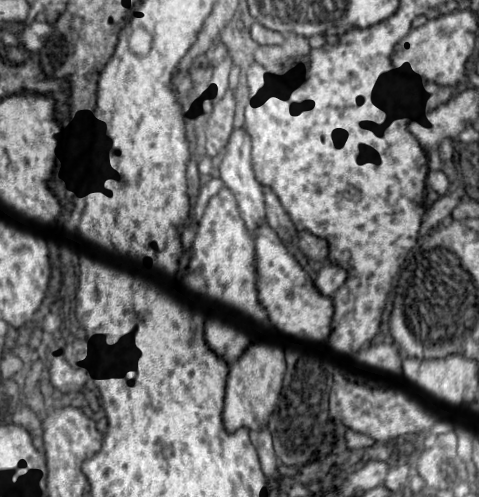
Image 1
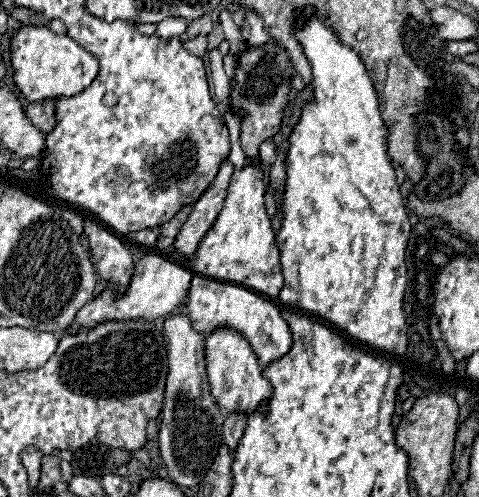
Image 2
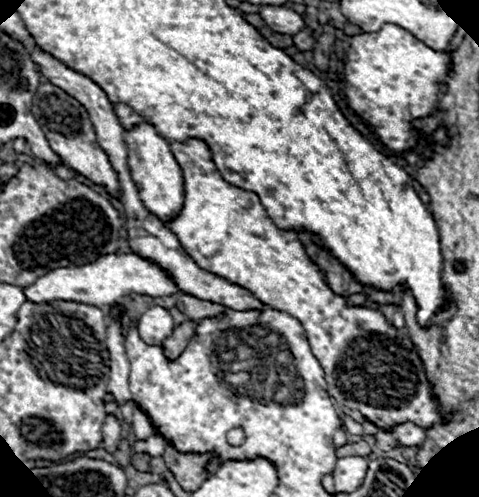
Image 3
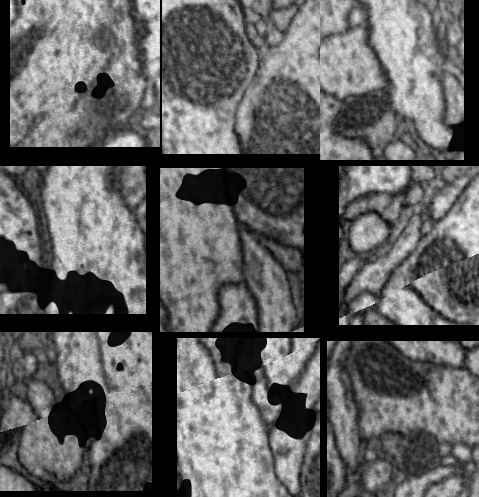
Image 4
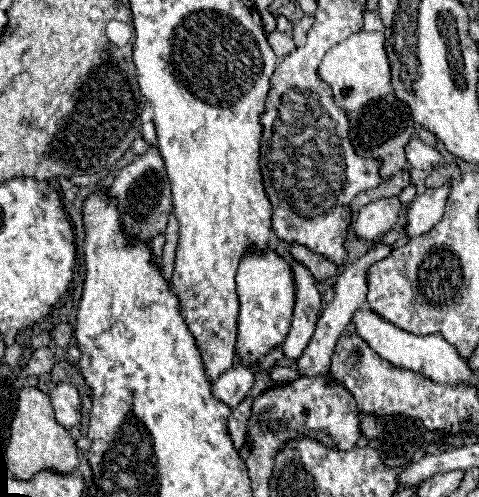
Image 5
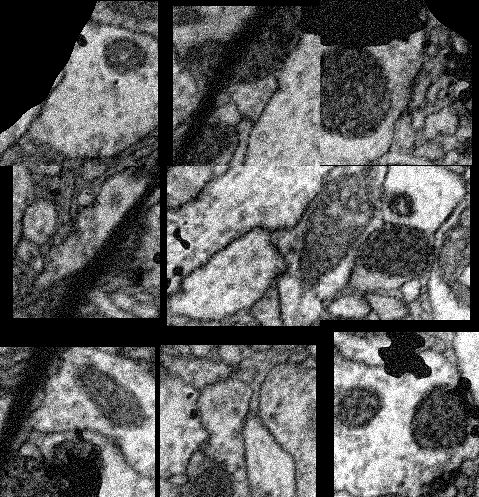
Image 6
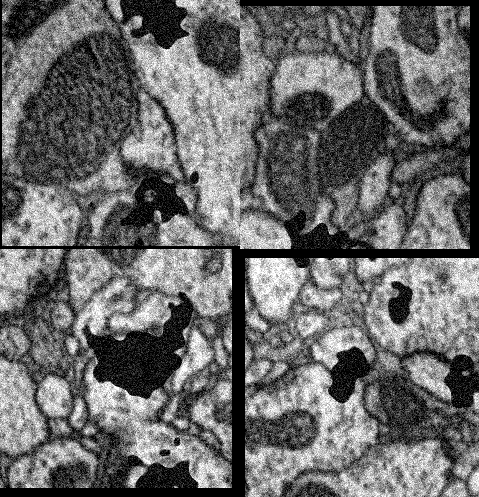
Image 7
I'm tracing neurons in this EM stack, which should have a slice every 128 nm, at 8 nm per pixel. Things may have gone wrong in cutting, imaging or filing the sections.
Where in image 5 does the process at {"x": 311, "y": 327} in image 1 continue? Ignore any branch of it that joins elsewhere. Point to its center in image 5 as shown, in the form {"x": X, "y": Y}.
{"x": 431, "y": 356}

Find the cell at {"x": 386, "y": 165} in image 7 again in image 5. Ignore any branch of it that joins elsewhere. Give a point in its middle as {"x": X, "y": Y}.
{"x": 372, "y": 220}

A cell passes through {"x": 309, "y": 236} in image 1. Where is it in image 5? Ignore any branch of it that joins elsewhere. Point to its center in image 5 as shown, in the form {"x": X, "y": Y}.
{"x": 394, "y": 185}

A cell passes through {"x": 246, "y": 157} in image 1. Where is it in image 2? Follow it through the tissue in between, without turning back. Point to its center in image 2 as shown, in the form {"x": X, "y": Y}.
{"x": 203, "y": 213}

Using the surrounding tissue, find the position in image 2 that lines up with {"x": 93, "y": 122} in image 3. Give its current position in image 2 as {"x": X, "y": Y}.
{"x": 212, "y": 427}

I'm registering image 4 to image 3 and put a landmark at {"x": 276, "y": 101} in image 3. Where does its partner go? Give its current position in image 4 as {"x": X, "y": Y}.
{"x": 95, "y": 337}

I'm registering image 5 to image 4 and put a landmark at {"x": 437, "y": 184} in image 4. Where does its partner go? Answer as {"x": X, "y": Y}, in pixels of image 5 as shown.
{"x": 433, "y": 185}

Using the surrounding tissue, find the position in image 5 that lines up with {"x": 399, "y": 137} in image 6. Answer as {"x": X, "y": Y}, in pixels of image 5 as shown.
{"x": 280, "y": 47}

